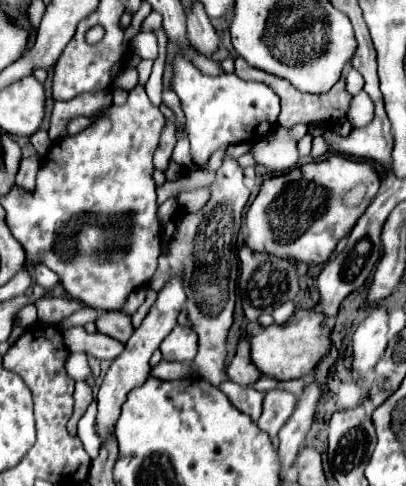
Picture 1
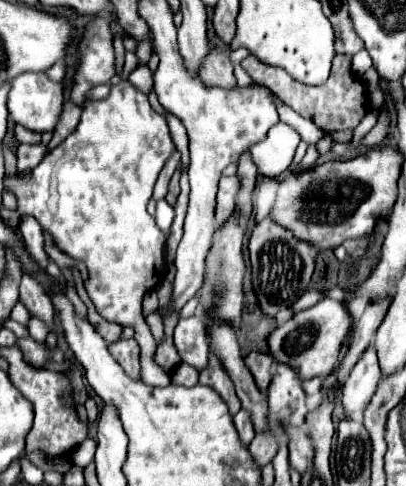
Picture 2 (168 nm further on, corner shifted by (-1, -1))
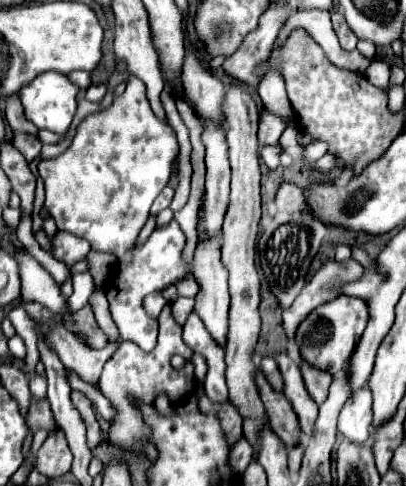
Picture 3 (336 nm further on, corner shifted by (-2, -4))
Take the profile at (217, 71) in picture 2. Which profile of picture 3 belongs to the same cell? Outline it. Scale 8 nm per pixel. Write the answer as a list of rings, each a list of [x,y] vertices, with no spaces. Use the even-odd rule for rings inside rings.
[[[231,82],[225,86],[223,98],[223,116],[227,120],[227,144],[229,144],[229,160],[231,160],[231,196],[223,222],[221,236],[221,262],[229,272],[229,292],[231,292],[231,308],[229,308],[229,334],[225,348],[227,362],[227,386],[229,400],[239,408],[243,416],[243,436],[247,436],[255,448],[255,432],[259,430],[257,420],[265,420],[263,402],[259,398],[259,390],[255,384],[255,362],[253,348],[257,344],[261,318],[259,318],[259,274],[255,270],[255,238],[257,224],[261,218],[261,196],[259,196],[259,142],[257,142],[257,104],[251,98],[249,90]]]

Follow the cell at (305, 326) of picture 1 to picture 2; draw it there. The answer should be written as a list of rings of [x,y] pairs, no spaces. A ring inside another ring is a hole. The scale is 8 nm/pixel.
[[[324,297],[314,307],[296,313],[290,321],[280,325],[268,337],[268,347],[270,347],[270,353],[276,357],[276,361],[288,363],[292,369],[298,371],[300,379],[312,379],[318,375],[326,377],[338,365],[338,351],[342,347],[342,341],[348,329],[350,329],[348,307],[342,301]]]

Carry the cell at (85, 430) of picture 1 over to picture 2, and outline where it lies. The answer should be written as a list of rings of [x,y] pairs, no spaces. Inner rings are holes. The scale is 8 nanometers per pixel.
[[[94,439],[82,441],[82,443],[74,449],[74,453],[72,453],[72,463],[84,469],[84,467],[94,459],[94,451],[96,451],[96,441],[94,441]]]

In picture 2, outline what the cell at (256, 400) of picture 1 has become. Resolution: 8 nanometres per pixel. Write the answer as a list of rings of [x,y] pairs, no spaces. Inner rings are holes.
[[[240,409],[240,411],[236,413],[236,417],[234,417],[234,425],[236,425],[236,431],[238,431],[238,435],[240,435],[242,445],[248,447],[250,441],[254,439],[254,427],[252,427],[252,421],[250,421],[250,413],[244,411],[244,409]]]

